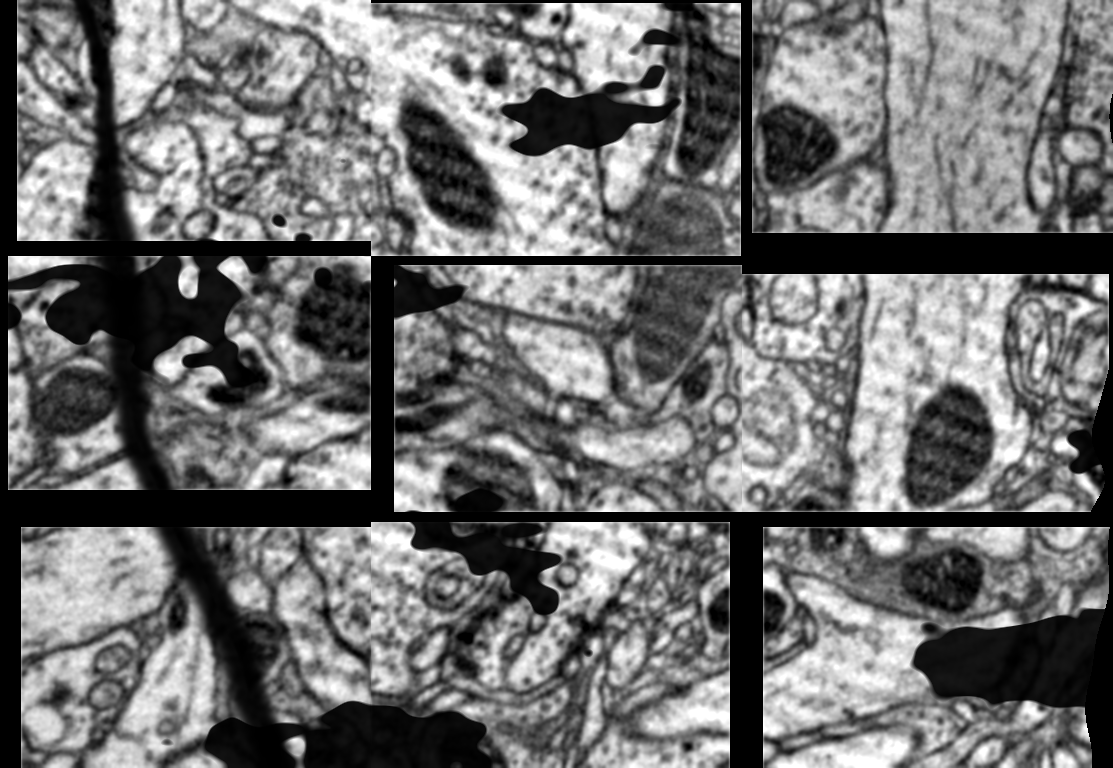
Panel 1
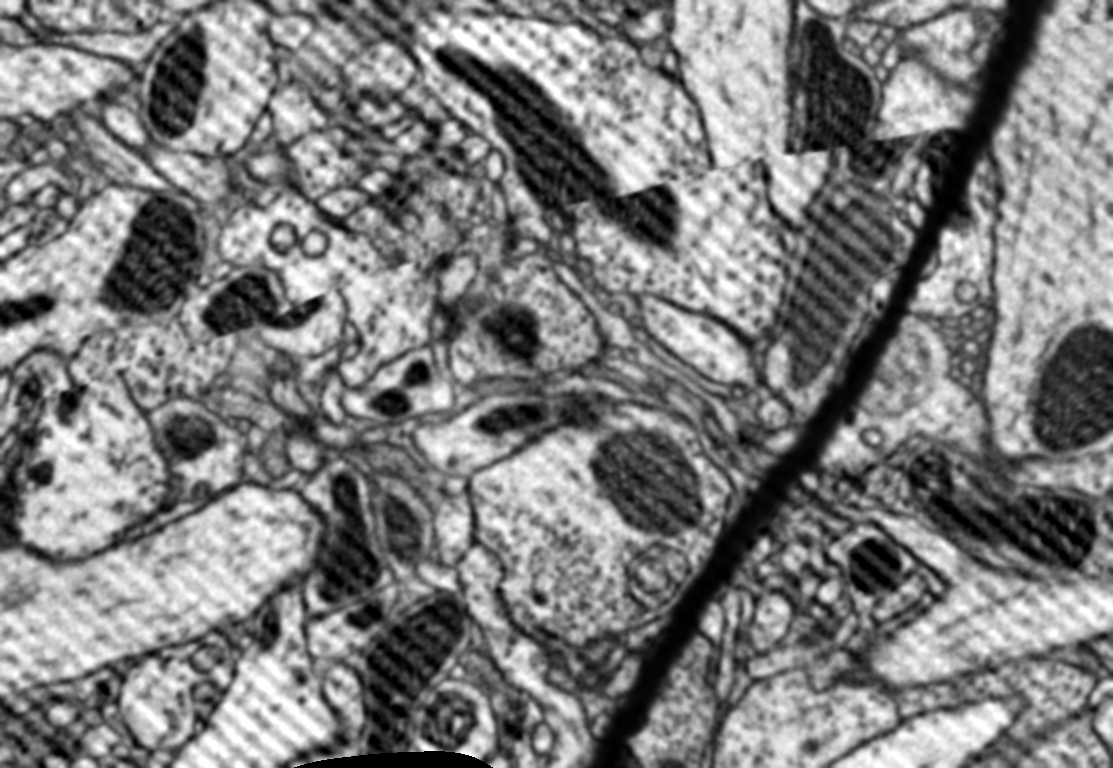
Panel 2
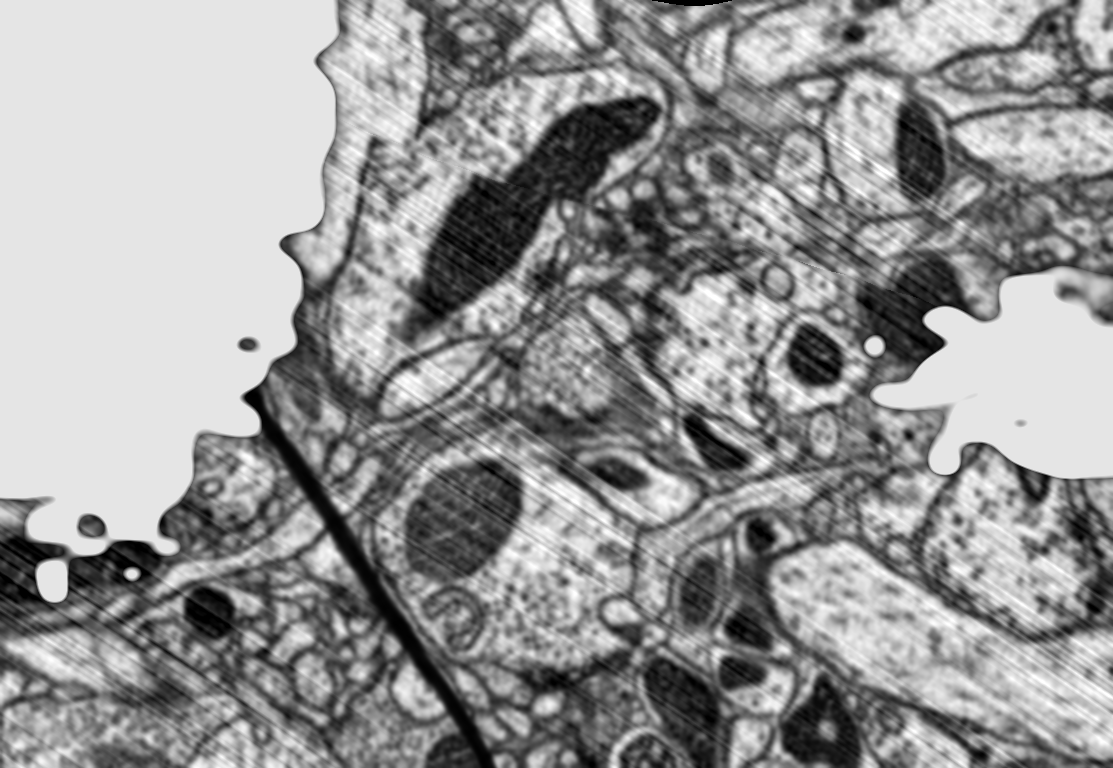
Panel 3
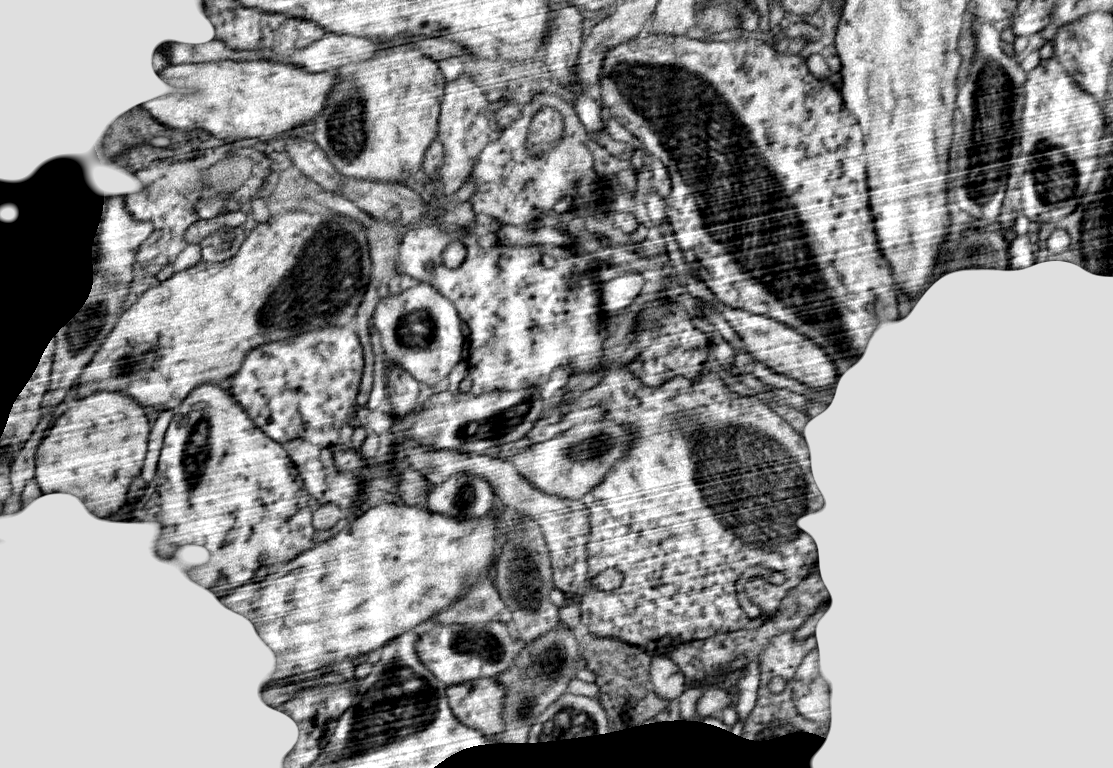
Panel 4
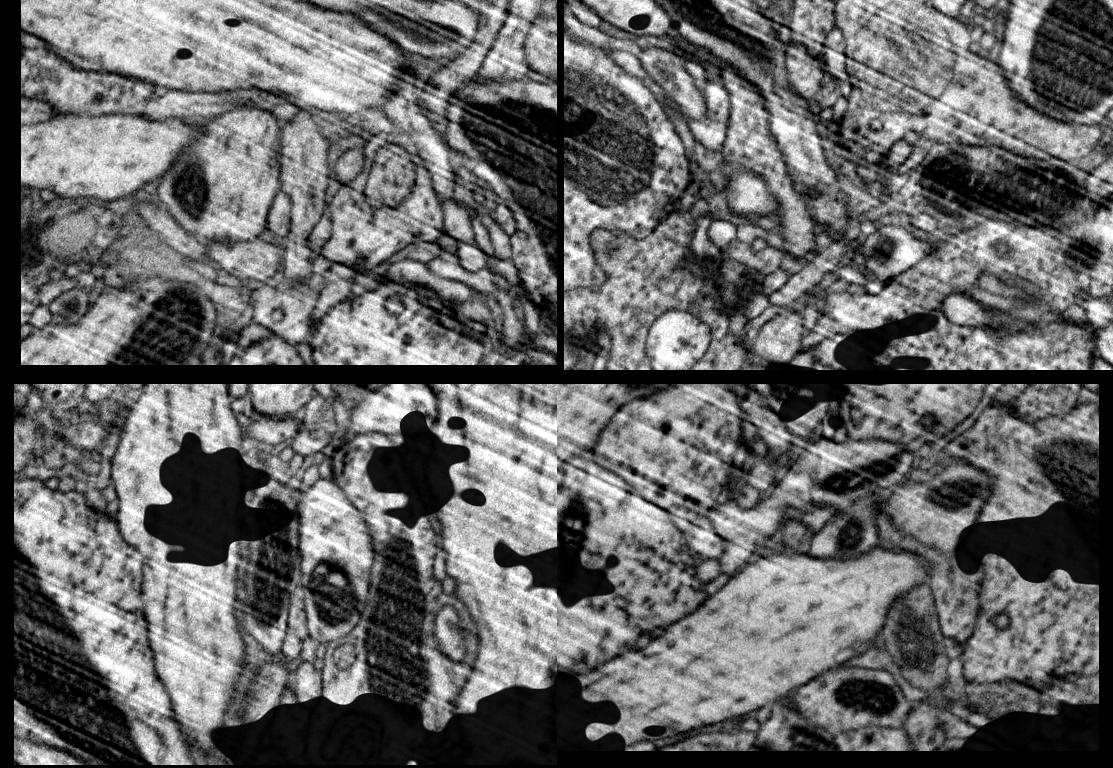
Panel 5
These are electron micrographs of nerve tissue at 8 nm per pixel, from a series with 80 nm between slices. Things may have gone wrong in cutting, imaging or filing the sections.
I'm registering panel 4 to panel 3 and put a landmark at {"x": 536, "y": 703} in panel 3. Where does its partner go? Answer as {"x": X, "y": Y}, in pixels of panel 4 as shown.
{"x": 677, "y": 675}

